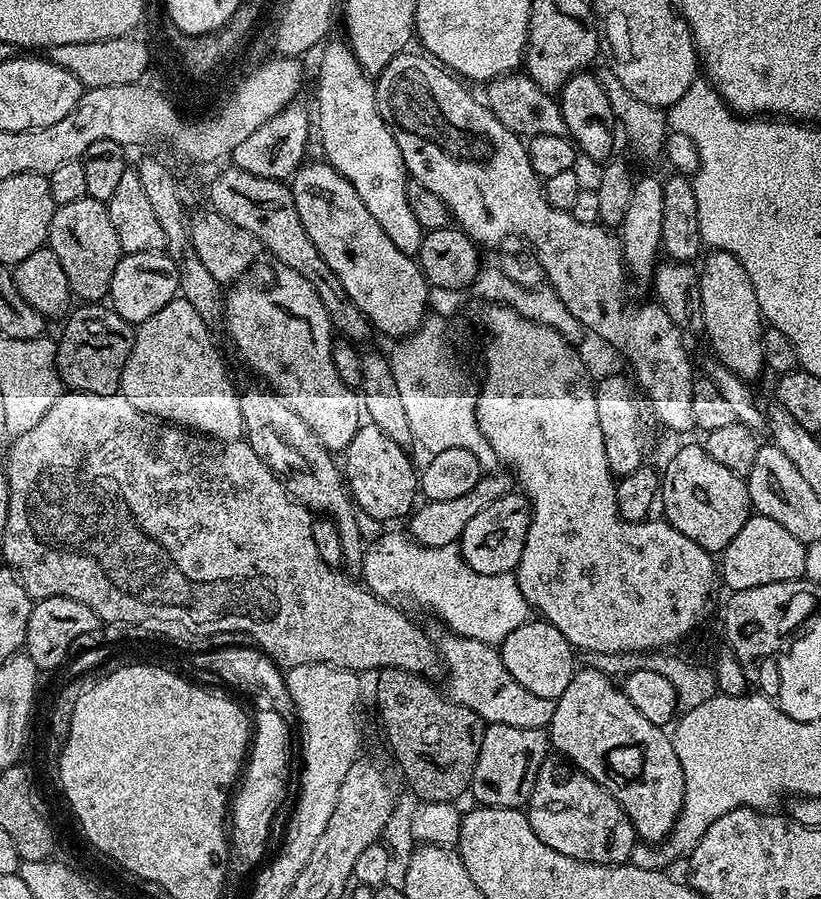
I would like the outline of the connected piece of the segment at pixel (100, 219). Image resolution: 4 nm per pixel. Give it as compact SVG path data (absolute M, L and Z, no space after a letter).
M86 195L78 198L78 202L59 205L48 227L47 247L58 254L58 262L62 262L62 270L66 270L69 293L75 299L77 296L77 301L100 302L108 296L122 253L105 201Z

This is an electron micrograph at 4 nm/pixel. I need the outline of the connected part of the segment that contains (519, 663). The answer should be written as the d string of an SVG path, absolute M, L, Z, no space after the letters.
M529 618L522 626L518 626L518 630L510 630L510 634L506 634L506 638L498 647L506 670L510 670L510 678L514 678L518 686L522 686L527 692L538 698L557 700L566 690L566 686L570 686L570 678L578 671L577 653L572 643L564 637L562 630L558 630L558 626L554 626L549 620L543 618Z

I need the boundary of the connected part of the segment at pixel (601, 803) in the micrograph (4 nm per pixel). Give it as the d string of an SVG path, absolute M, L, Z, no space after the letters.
M549 758L540 767L526 811L534 834L538 834L538 838L542 838L542 842L546 842L550 850L558 850L558 854L595 864L626 864L633 859L632 847L638 844L638 837L622 806L602 786L598 786L594 778L590 778L563 758Z

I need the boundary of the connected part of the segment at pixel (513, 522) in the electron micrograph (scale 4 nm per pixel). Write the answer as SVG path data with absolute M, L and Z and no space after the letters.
M513 490L498 498L482 514L466 522L464 533L460 535L458 547L464 561L478 574L515 573L522 558L522 546L526 546L526 534L532 521L532 505L527 496Z

